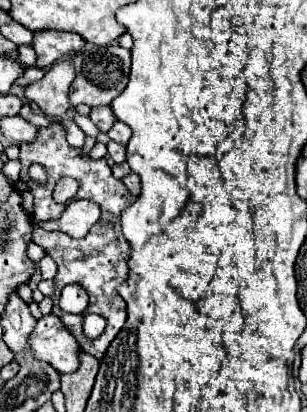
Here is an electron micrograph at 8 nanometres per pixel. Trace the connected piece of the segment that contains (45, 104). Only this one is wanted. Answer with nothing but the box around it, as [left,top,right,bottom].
[25,59,75,119]

